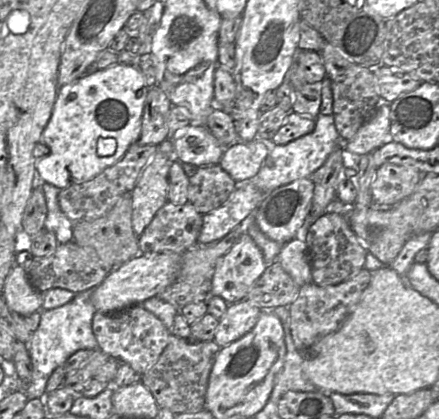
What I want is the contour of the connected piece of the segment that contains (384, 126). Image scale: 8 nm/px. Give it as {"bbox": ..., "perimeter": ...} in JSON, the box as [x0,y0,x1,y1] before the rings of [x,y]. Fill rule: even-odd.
{"bbox":[345,103,392,155],"perimeter":[[[381,103],[373,116],[358,129],[356,134],[350,140],[345,141],[347,152],[364,155],[392,141],[390,104]]]}

